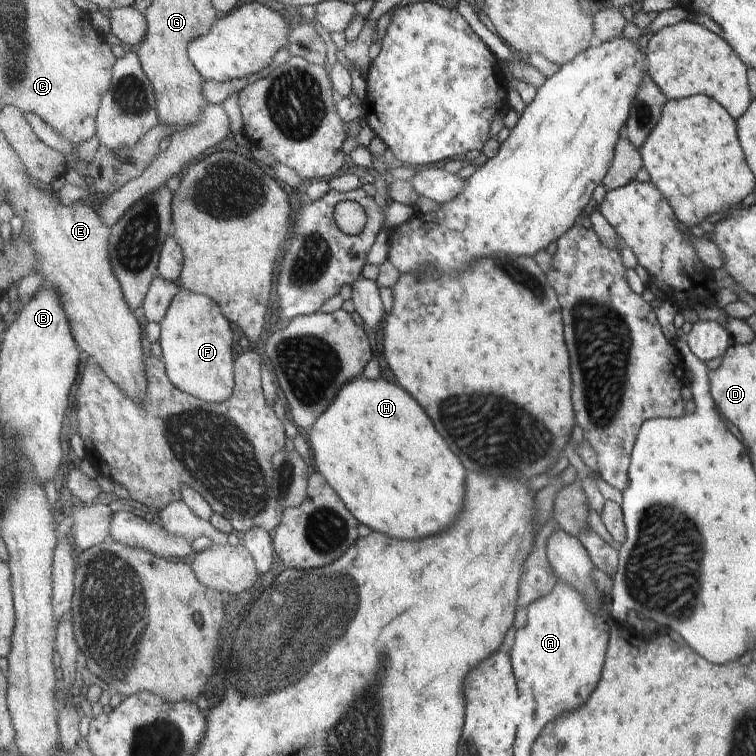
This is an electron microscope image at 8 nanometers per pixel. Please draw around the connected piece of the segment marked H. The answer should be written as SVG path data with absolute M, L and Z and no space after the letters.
M362 375L359 378L355 378L355 380L351 380L351 382L347 382L338 393L338 396L332 401L331 406L315 422L316 425L307 430L308 443L313 449L316 467L339 493L339 496L343 498L343 502L347 502L347 508L355 514L355 518L359 518L359 522L367 524L371 530L377 530L377 532L387 534L387 536L397 538L397 540L417 540L417 538L427 538L429 534L443 532L445 528L449 528L455 522L455 518L459 516L459 512L463 510L463 504L465 504L467 470L461 464L461 460L453 454L453 450L449 448L449 444L445 442L445 438L437 432L437 428L433 426L431 418L417 404L417 400L399 384L395 385L383 378L370 380L364 378Z

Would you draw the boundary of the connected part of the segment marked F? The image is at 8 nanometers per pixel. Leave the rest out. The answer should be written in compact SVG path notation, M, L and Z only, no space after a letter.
M183 287L173 299L167 316L163 318L160 326L159 342L163 352L162 358L166 362L167 374L174 386L209 404L227 402L233 396L236 385L233 344L236 344L237 340L231 328L230 319L223 314L219 302L215 302L205 294L191 292Z

